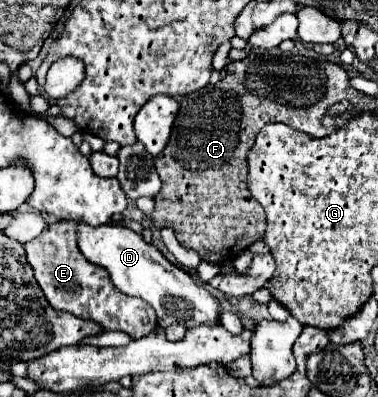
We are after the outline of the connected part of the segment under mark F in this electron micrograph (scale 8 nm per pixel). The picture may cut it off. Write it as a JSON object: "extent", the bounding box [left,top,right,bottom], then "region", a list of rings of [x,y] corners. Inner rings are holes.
{"extent":[150,52,358,264],"region":[[[250,52],[244,60],[228,62],[226,76],[220,82],[216,82],[214,86],[206,84],[202,92],[192,92],[190,96],[184,96],[184,100],[180,102],[170,144],[166,144],[162,156],[156,158],[156,170],[162,180],[162,188],[154,196],[156,208],[150,214],[152,226],[156,230],[166,226],[174,228],[178,242],[184,248],[194,250],[206,262],[226,264],[234,260],[236,254],[250,248],[256,240],[262,240],[266,230],[264,208],[252,198],[246,186],[246,156],[256,140],[258,130],[262,130],[268,122],[284,122],[290,128],[296,128],[298,132],[304,132],[312,138],[324,138],[336,132],[344,122],[348,122],[348,118],[324,116],[326,108],[344,100],[352,104],[354,92],[358,90],[350,86],[348,72],[342,66],[332,64],[328,60],[314,60],[292,54],[270,56]]]}

